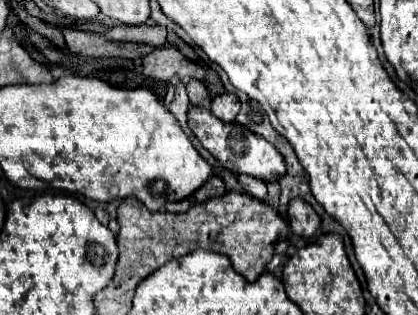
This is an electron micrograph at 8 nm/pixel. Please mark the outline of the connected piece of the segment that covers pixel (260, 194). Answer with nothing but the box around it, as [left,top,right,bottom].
[238,175,266,199]

